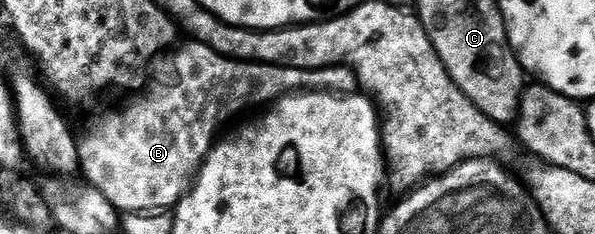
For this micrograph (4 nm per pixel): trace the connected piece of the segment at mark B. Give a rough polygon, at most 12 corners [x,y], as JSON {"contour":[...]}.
{"contour":[[188,42],[105,116],[79,168],[118,213],[169,210],[228,116],[353,69]]}

